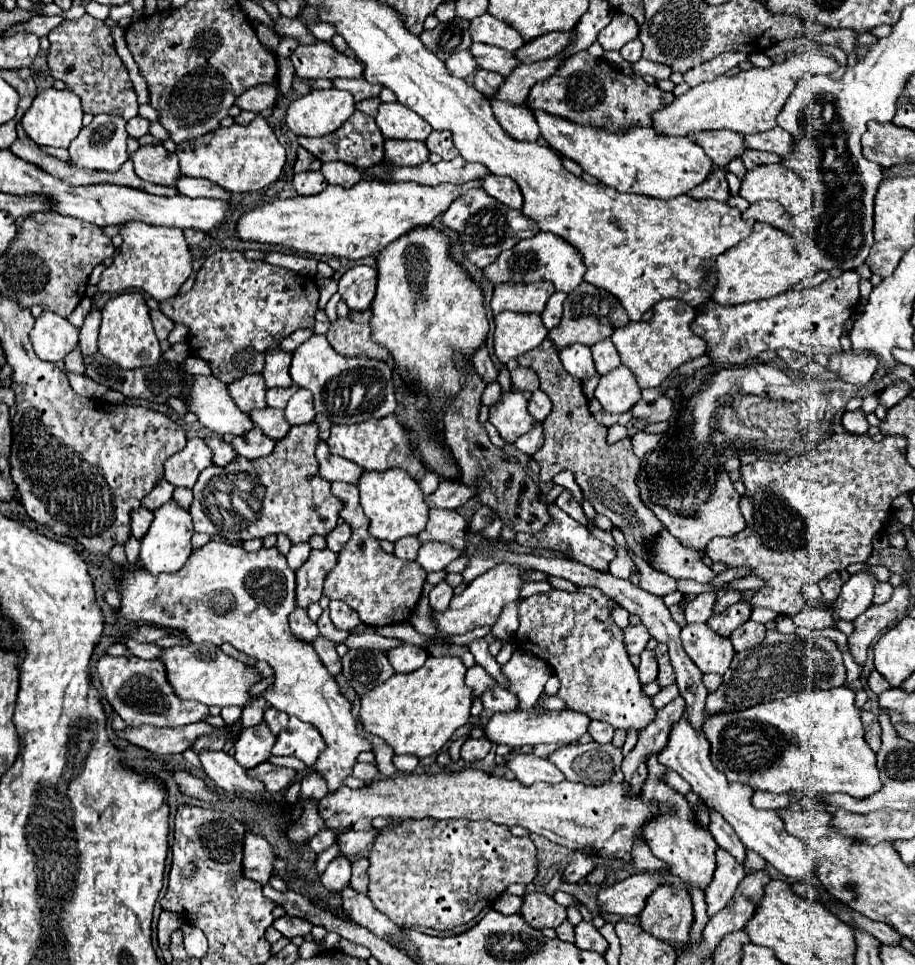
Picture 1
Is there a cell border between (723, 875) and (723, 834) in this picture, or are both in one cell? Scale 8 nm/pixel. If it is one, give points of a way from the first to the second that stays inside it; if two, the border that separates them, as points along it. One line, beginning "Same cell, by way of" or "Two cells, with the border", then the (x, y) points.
Two cells, with the border (719, 847), (726, 850), (727, 853), (730, 853), (730, 856), (733, 856), (736, 862), (739, 862), (742, 866), (745, 866)

